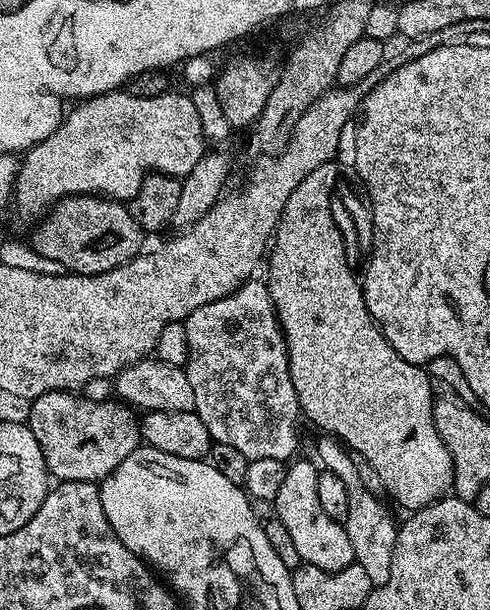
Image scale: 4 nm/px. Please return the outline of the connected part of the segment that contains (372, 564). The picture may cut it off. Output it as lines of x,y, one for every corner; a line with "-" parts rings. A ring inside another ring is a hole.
324,437
324,440
317,445
316,451
320,454
319,462
322,464
323,470
338,473
338,478
346,485
346,493
350,493
350,513
343,525
348,530
350,545
354,545
355,563
362,569
366,569
366,573
374,585
390,581
390,561
394,557
394,545
398,530
397,520
392,520
391,513
368,492
371,490
362,481
357,460
342,443
335,438

